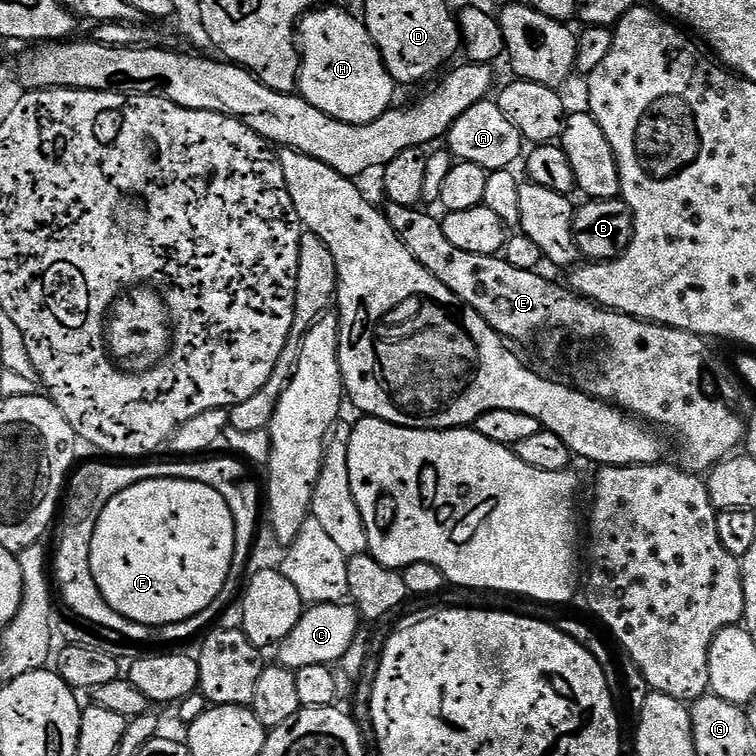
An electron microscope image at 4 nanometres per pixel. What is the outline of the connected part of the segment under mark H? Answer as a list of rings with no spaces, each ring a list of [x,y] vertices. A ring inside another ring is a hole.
[[[321,6],[300,17],[298,25],[298,48],[300,51],[300,75],[298,92],[310,106],[322,110],[330,118],[347,124],[369,124],[383,112],[393,107],[398,85],[386,70],[376,43],[370,38],[368,28],[359,15],[351,16],[340,8]]]

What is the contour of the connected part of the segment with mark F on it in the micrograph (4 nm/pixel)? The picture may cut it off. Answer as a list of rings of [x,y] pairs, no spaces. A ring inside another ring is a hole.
[[[158,478],[157,480],[138,482],[134,486],[122,490],[114,498],[110,498],[106,510],[102,510],[102,514],[94,526],[94,538],[90,542],[90,570],[94,574],[94,582],[98,586],[98,590],[102,590],[102,598],[106,598],[106,602],[115,612],[122,614],[135,624],[147,624],[149,629],[156,630],[163,624],[180,624],[183,620],[192,620],[195,616],[202,615],[219,598],[220,591],[229,587],[228,575],[234,558],[235,545],[234,518],[230,514],[230,506],[226,506],[226,498],[222,498],[222,494],[218,494],[218,490],[193,480]]]

